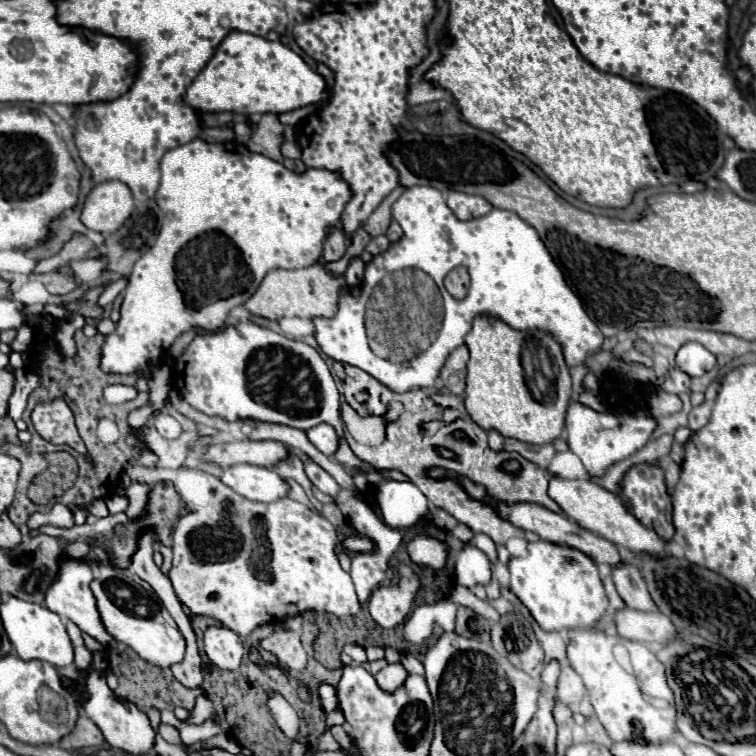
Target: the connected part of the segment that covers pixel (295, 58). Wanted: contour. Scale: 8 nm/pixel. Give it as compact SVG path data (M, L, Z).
M230 31L206 67L186 89L184 103L200 113L230 111L250 117L256 113L280 115L310 103L320 105L328 97L326 81L292 49L252 33Z

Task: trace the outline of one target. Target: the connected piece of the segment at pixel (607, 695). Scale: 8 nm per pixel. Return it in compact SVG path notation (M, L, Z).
M594 629L570 631L570 639L570 665L582 677L592 707L612 741L632 739L632 735L636 735L634 721L642 727L642 743L670 741L678 733L674 693L666 683L666 667L646 645Z

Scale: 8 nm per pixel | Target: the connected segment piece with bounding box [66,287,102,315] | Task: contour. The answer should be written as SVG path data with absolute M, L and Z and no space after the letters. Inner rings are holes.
M96 287L92 291L88 291L86 295L86 303L70 303L66 305L72 313L80 313L80 315L102 315L102 309L96 305L98 295L102 293L102 287Z

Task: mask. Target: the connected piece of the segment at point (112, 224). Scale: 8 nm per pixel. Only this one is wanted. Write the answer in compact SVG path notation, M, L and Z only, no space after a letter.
M106 181L92 189L82 209L82 223L100 233L112 233L132 215L134 199L122 181Z

